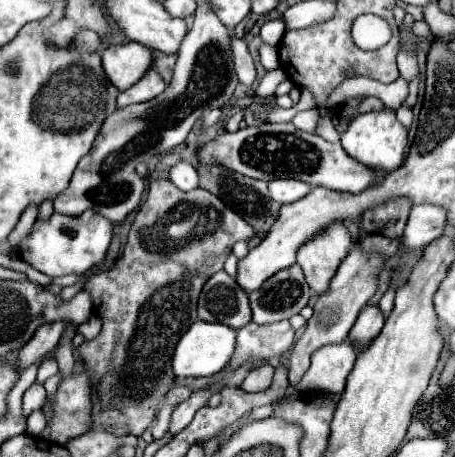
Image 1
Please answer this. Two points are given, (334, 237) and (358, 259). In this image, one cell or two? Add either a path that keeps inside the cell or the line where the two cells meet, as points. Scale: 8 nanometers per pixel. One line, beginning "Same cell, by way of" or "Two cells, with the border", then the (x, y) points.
Two cells, with the border (316, 297), (328, 292), (331, 280), (334, 280), (339, 266), (355, 244)

